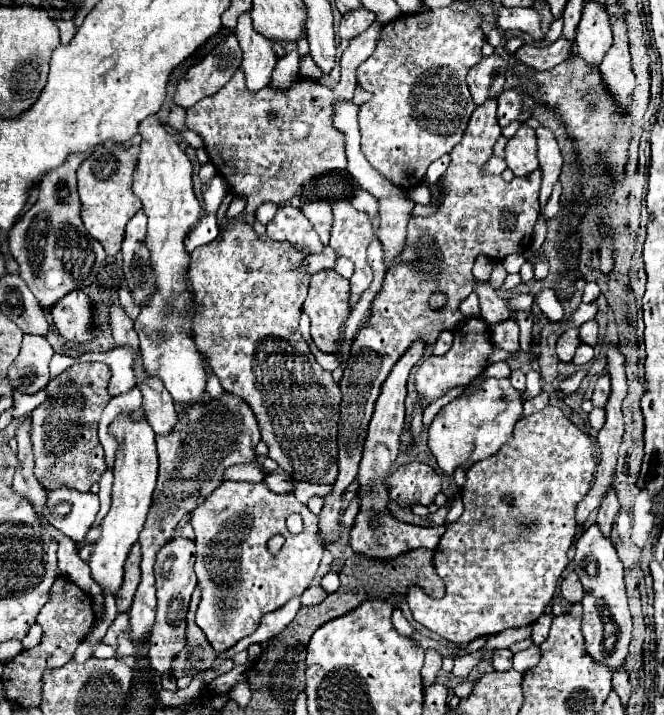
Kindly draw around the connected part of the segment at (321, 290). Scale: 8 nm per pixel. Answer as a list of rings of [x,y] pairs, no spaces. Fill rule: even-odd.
[[[320,270],[312,274],[310,278],[310,288],[308,288],[308,298],[304,302],[304,312],[312,320],[312,340],[322,352],[336,352],[336,342],[340,340],[340,324],[350,312],[350,282],[334,270]]]

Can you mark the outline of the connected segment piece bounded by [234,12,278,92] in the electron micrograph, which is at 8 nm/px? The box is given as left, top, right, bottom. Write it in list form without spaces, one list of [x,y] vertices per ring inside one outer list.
[[[248,12],[238,18],[238,26],[234,34],[244,52],[242,70],[246,74],[246,86],[256,92],[270,82],[272,70],[277,64],[278,57],[274,52],[274,40],[256,32]]]

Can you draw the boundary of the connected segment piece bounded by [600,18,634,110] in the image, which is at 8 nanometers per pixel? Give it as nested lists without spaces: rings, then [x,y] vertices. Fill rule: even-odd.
[[[616,18],[612,24],[614,32],[614,44],[606,52],[600,74],[606,84],[606,88],[614,94],[616,102],[622,110],[628,108],[632,102],[632,90],[634,90],[634,72],[630,68],[630,52],[628,52],[628,34],[626,34],[626,22],[622,18]]]

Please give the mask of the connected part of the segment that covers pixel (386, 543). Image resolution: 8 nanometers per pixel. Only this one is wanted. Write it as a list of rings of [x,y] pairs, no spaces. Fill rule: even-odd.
[[[416,340],[408,348],[408,352],[404,352],[404,356],[398,360],[398,364],[394,364],[390,376],[382,384],[380,396],[378,396],[376,406],[374,406],[372,420],[368,424],[368,436],[366,436],[366,442],[364,442],[364,452],[362,452],[360,468],[358,468],[358,482],[360,482],[358,502],[360,502],[360,510],[358,510],[356,522],[350,530],[350,546],[358,554],[394,558],[394,556],[398,556],[398,554],[402,554],[410,548],[430,548],[430,550],[434,550],[438,546],[438,540],[442,538],[442,534],[446,530],[444,526],[422,528],[422,526],[400,522],[388,510],[390,496],[388,496],[388,490],[386,490],[386,480],[388,480],[390,472],[394,470],[394,462],[396,462],[398,448],[400,448],[400,436],[404,432],[406,380],[408,380],[408,374],[410,374],[412,366],[422,358],[424,346],[426,346],[424,340]]]

